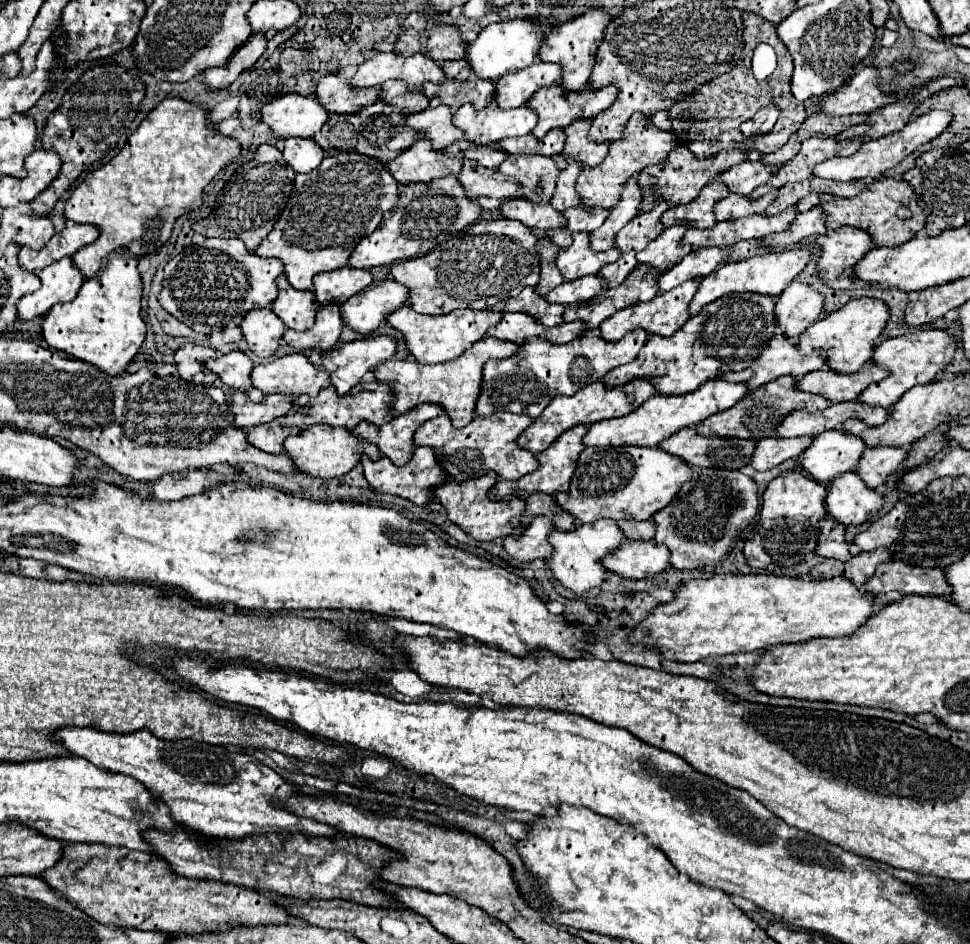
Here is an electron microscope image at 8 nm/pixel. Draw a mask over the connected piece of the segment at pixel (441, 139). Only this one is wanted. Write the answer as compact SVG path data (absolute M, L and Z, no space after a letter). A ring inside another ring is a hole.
M428 107L422 113L408 115L406 125L414 131L420 131L432 143L434 151L442 151L460 139L460 131L452 127L450 107Z

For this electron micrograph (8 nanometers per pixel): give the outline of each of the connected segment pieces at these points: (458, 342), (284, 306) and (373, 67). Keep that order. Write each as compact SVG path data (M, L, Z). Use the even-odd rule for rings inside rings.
M408 305L400 307L398 311L394 311L392 315L388 315L386 323L394 329L398 329L406 341L408 353L414 355L414 359L418 363L446 363L456 359L466 347L470 347L470 343L476 343L478 339L482 339L486 335L486 331L490 327L494 327L498 321L502 319L502 313L498 311L474 311L474 309L456 309L448 315L440 315L440 317L430 317L430 315L420 315L416 311L412 311Z
M284 275L276 279L278 285L278 297L272 303L272 311L282 319L282 323L288 329L304 331L312 327L314 315L318 311L318 303L314 301L312 291L296 291Z
M378 53L358 65L356 75L350 79L352 87L380 87L388 79L400 79L408 91L418 91L422 83L444 83L446 75L440 65L426 55L402 57L394 53Z

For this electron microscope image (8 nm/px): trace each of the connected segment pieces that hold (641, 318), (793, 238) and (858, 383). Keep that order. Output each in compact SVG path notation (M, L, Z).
M692 279L688 283L682 283L680 287L674 287L672 291L664 293L664 295L658 295L654 297L652 301L648 303L636 303L636 307L626 307L624 311L616 311L616 315L612 315L612 319L606 319L598 331L600 331L600 337L606 339L606 341L620 341L628 331L634 331L634 329L644 329L646 333L650 335L660 335L660 337L670 337L674 331L678 331L688 319L688 305L694 297L698 289L698 281Z
M812 207L804 213L798 213L790 227L782 233L772 233L760 241L760 247L774 247L774 245L790 245L800 243L812 235L824 235L824 211L820 207Z
M866 363L858 373L852 375L836 375L834 371L828 369L812 371L804 375L804 379L798 379L794 387L798 391L822 395L830 403L840 403L840 401L854 401L870 383L876 383L886 375L888 373L882 367Z

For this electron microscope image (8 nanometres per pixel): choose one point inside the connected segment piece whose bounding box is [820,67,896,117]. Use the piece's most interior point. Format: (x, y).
(861, 94)

